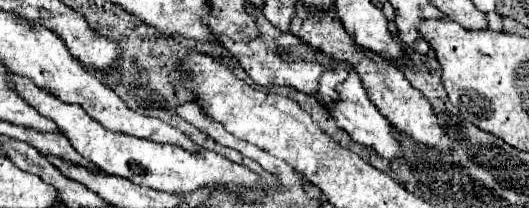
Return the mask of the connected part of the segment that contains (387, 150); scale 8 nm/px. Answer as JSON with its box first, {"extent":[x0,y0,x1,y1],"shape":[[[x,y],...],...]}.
{"extent":[326,70,402,160],"shape":[[[352,70],[352,74],[348,76],[346,82],[340,84],[340,102],[332,102],[332,106],[326,106],[328,112],[336,118],[338,126],[342,130],[346,130],[350,134],[350,138],[358,144],[364,144],[368,148],[372,148],[378,156],[382,156],[384,160],[394,160],[398,156],[402,156],[402,144],[394,134],[392,124],[384,118],[384,114],[372,104],[372,100],[368,98],[358,74]]]}

